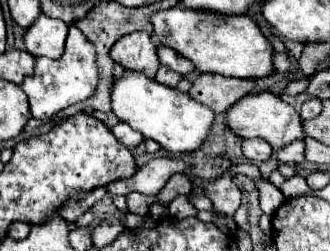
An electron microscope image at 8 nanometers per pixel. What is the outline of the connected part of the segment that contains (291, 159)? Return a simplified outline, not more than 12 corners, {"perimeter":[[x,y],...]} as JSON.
{"perimeter":[[297,140],[278,151],[281,163],[298,165],[305,161],[305,141]]}

